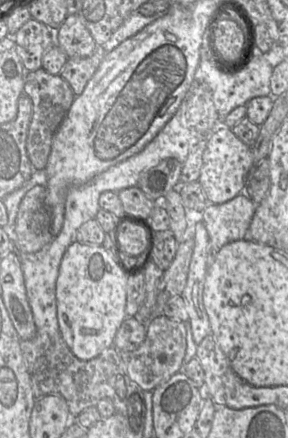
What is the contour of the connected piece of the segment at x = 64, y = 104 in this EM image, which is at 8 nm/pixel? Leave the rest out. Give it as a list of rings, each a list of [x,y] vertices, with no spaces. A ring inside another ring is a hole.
[[[42,67],[27,74],[24,93],[31,98],[33,104],[26,149],[33,168],[42,170],[48,164],[54,135],[69,111],[76,95],[64,78],[60,75],[52,75]]]

